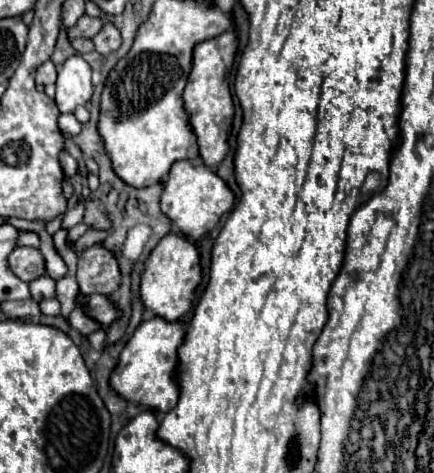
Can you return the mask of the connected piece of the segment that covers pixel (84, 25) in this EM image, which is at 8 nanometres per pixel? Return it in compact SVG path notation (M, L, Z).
M81 16L73 28L67 28L67 38L69 40L75 40L75 38L93 38L101 30L101 26L103 26L103 22L99 18Z

